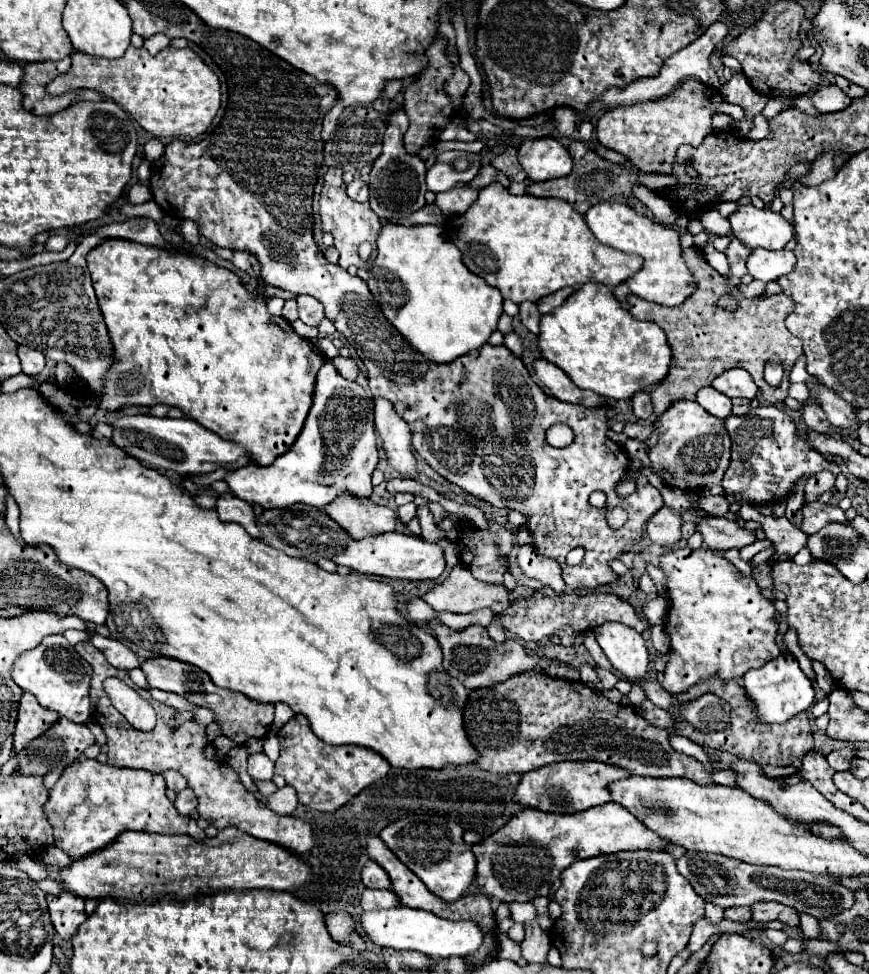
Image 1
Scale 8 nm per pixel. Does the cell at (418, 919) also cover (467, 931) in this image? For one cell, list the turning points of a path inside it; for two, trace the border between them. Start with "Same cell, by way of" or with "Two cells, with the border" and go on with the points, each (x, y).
Same cell, by way of (442, 936)

